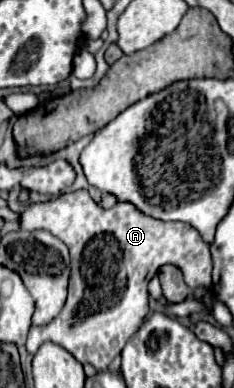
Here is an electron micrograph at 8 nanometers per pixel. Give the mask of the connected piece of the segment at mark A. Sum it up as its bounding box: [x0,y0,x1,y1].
[21,190,211,370]

